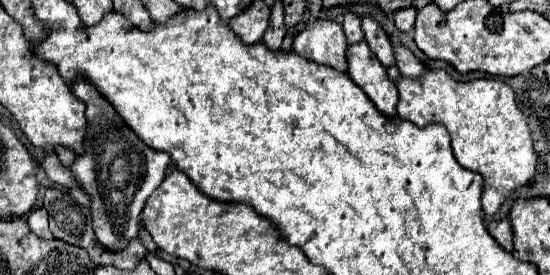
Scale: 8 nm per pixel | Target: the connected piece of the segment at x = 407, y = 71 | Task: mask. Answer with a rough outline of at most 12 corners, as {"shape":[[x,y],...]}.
{"shape":[[395,46],[401,76],[419,78],[425,66],[405,46]]}

